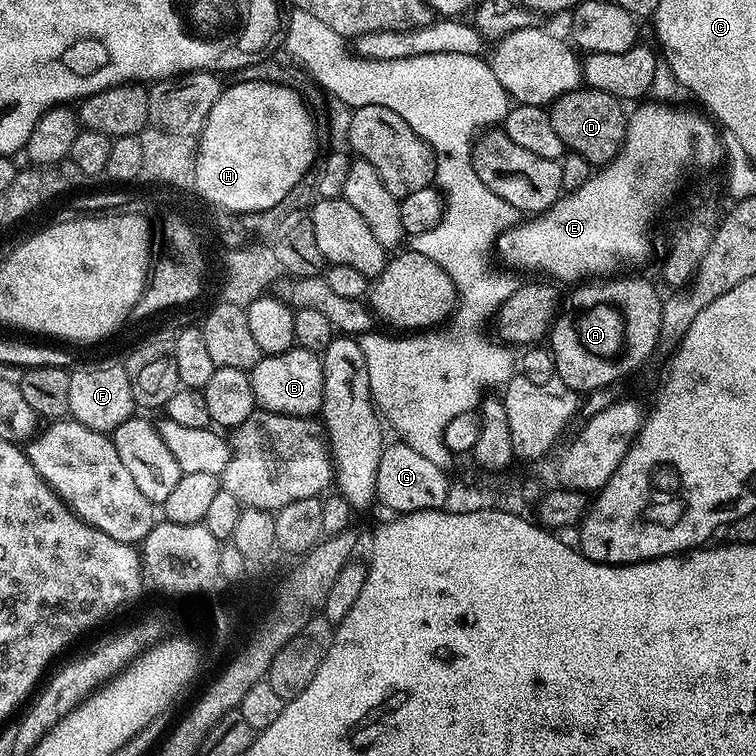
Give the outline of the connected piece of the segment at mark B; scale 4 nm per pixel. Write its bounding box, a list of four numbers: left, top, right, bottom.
[248,346,324,417]

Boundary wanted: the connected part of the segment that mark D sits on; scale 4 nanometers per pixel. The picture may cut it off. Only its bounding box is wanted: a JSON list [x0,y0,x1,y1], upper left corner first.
[548,86,629,166]

